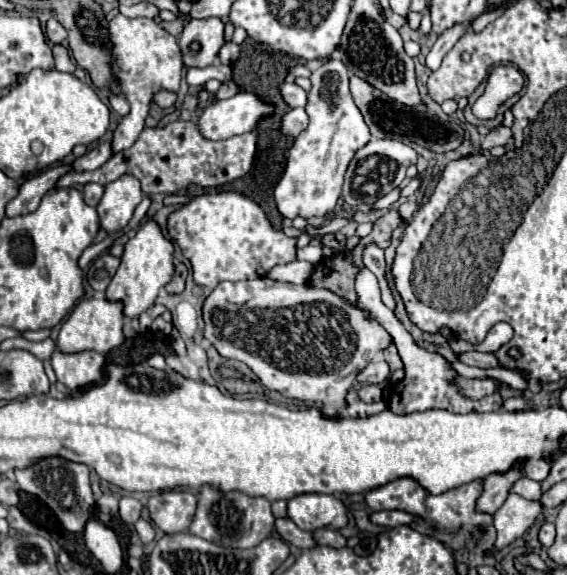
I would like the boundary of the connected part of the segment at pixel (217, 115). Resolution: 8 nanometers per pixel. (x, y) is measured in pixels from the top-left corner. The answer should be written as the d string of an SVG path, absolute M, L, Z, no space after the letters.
M242 91L230 99L224 101L216 101L212 105L206 107L206 111L202 111L202 117L198 119L198 127L202 131L202 135L206 139L230 139L234 135L242 135L248 131L254 131L258 121L264 117L272 117L274 115L274 105L262 101L258 95Z

